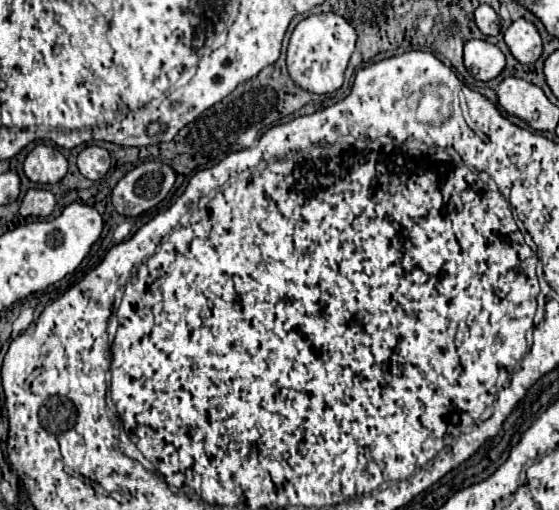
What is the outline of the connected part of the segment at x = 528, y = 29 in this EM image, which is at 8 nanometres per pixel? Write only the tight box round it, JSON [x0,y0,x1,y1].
[504,18,542,64]

